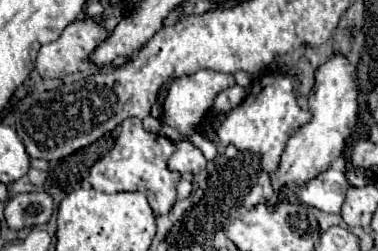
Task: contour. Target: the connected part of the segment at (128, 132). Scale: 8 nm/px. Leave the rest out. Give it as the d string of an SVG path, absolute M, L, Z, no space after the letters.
M128 117L120 123L114 135L114 147L98 159L90 169L90 183L94 189L104 193L116 191L138 191L148 197L148 203L156 215L166 215L176 203L176 185L182 179L180 173L168 171L166 161L176 151L176 145L160 135L144 129L138 117Z

